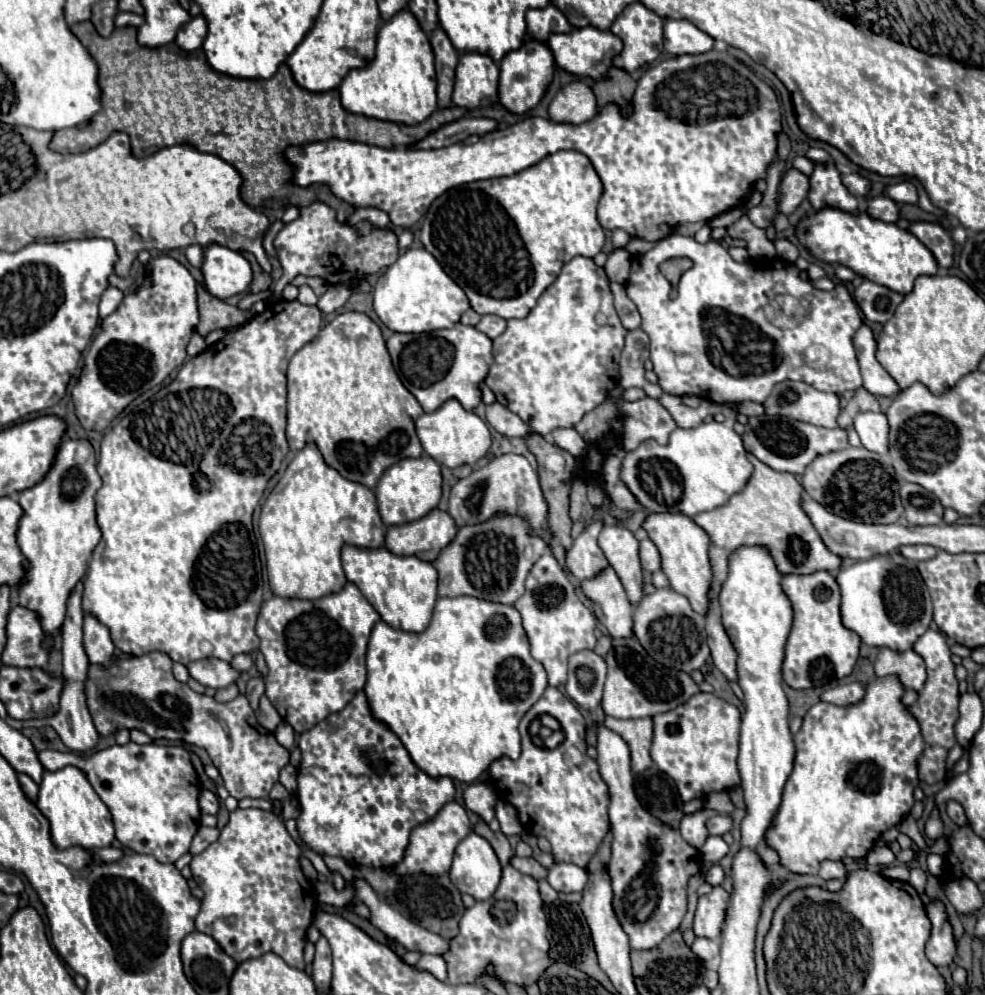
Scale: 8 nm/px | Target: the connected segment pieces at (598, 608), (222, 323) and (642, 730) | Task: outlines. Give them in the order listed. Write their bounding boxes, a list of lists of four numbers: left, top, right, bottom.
[[580,568,632,638],[196,284,252,338],[604,716,652,774]]

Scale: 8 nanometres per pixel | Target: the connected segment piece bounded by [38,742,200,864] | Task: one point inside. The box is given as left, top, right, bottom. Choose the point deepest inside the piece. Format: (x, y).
(151, 791)

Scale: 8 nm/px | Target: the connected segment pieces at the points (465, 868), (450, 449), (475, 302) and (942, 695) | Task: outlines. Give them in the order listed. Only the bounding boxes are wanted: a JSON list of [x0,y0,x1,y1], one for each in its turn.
[[450,832,502,900],[416,398,490,468],[420,152,604,320],[910,630,958,784]]

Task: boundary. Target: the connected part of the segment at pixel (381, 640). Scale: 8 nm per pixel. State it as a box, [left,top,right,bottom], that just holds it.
[368,596,548,782]

